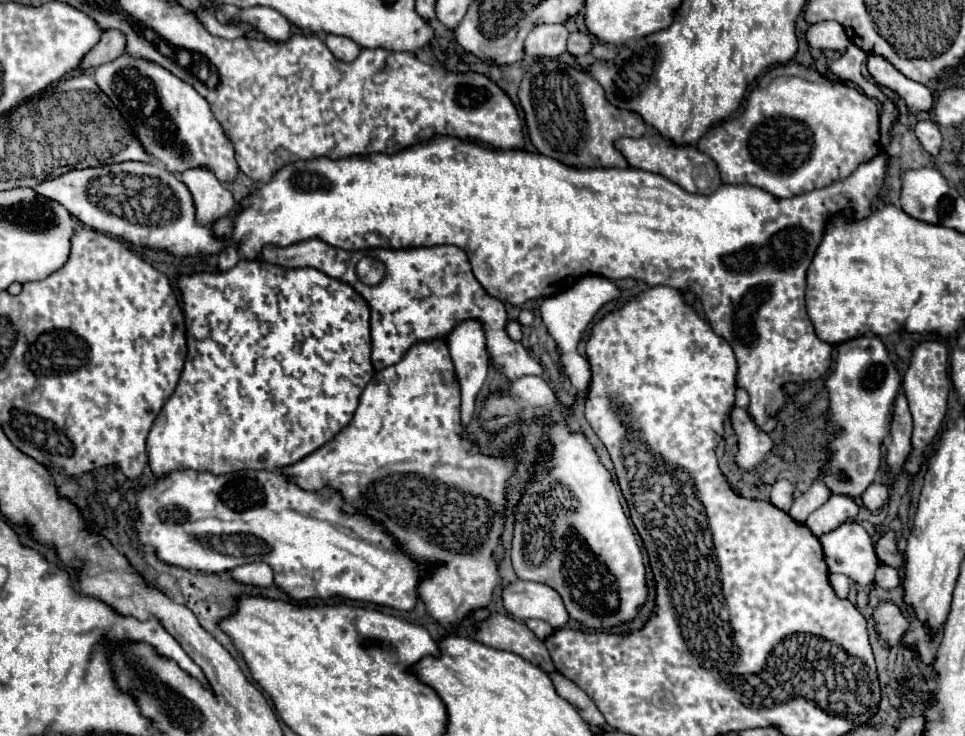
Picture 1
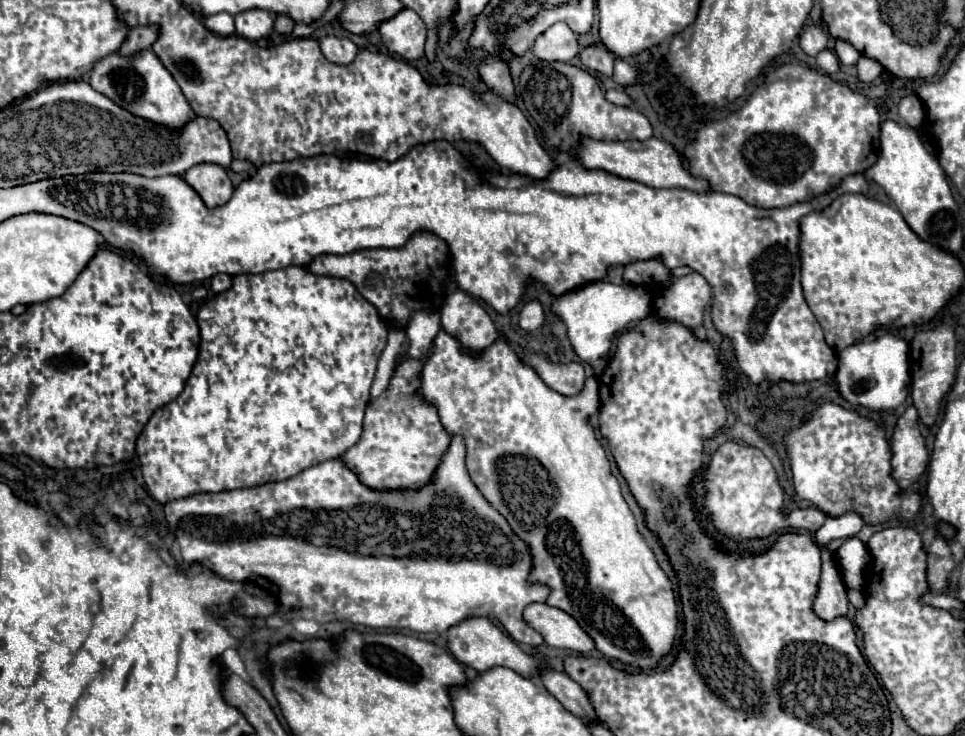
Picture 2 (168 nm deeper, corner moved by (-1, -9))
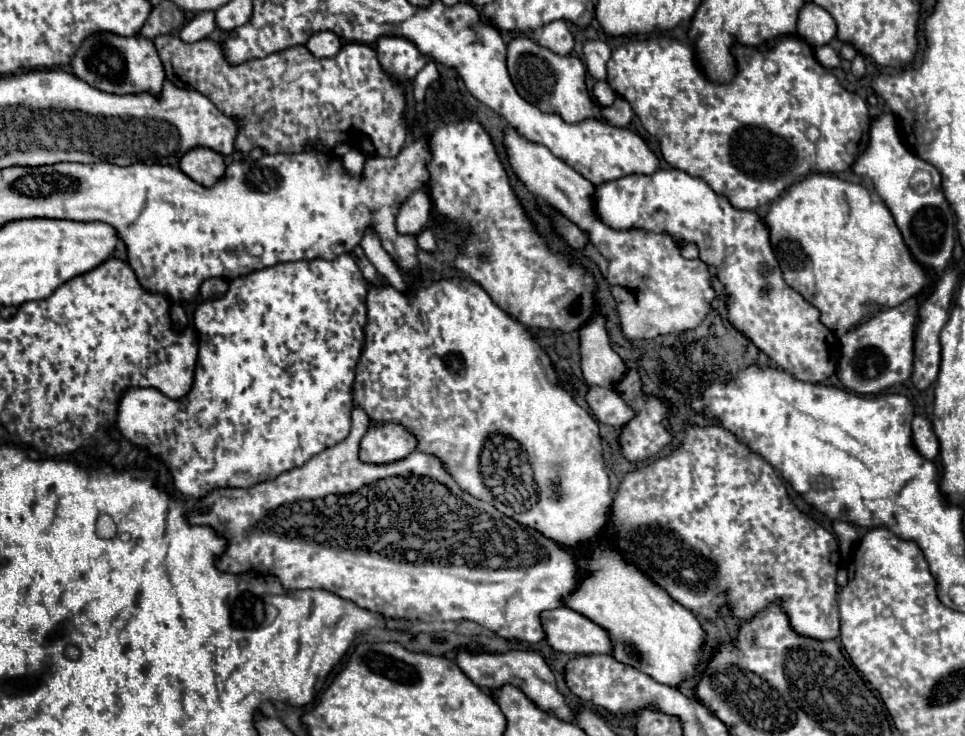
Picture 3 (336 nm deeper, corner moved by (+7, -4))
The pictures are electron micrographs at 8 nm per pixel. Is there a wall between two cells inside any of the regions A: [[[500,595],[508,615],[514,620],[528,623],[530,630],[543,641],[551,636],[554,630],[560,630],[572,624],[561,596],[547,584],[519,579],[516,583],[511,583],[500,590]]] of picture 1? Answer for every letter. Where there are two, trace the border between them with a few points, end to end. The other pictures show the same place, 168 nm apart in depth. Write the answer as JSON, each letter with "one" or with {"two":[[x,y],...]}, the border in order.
{"A":{"two":[[527,622],[531,618],[540,619],[547,622],[554,629]]}}

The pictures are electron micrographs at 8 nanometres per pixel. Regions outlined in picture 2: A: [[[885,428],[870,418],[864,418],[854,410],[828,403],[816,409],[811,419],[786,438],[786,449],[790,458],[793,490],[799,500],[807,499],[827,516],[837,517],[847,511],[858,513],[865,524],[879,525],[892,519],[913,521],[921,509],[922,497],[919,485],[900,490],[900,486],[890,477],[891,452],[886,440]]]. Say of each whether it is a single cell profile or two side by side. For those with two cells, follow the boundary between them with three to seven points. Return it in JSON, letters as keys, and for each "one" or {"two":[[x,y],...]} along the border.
{"A":"one"}

